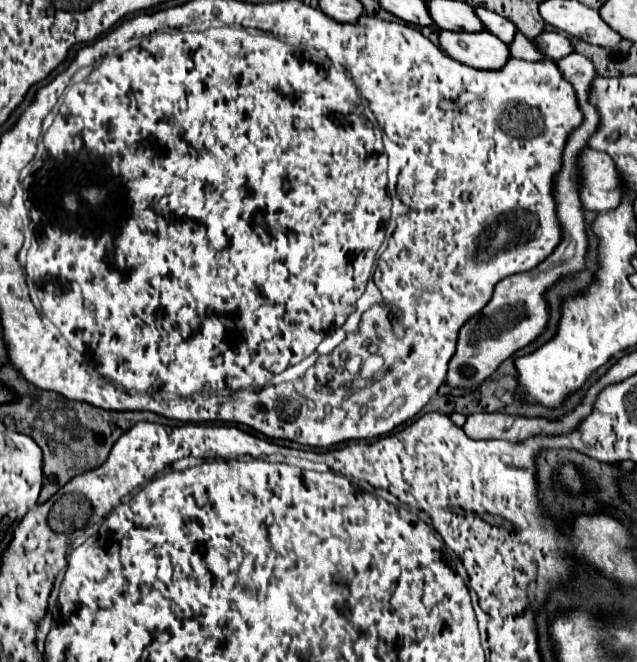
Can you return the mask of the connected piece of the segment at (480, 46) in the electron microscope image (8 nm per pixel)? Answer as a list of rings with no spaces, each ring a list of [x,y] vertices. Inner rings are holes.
[[[440,30],[440,48],[462,64],[472,68],[496,70],[504,66],[510,52],[508,46],[490,32],[450,32]]]

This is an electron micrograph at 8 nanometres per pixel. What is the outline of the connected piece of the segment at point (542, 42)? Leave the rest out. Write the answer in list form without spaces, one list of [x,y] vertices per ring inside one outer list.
[[[542,32],[540,36],[536,36],[534,40],[534,46],[548,58],[552,58],[554,62],[560,60],[562,56],[568,56],[572,52],[572,46],[570,46],[570,40],[566,34],[562,32]]]

